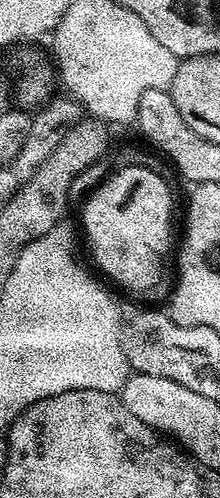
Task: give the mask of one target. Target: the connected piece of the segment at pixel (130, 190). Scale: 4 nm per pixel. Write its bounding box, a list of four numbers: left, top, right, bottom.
[84,166,172,292]

